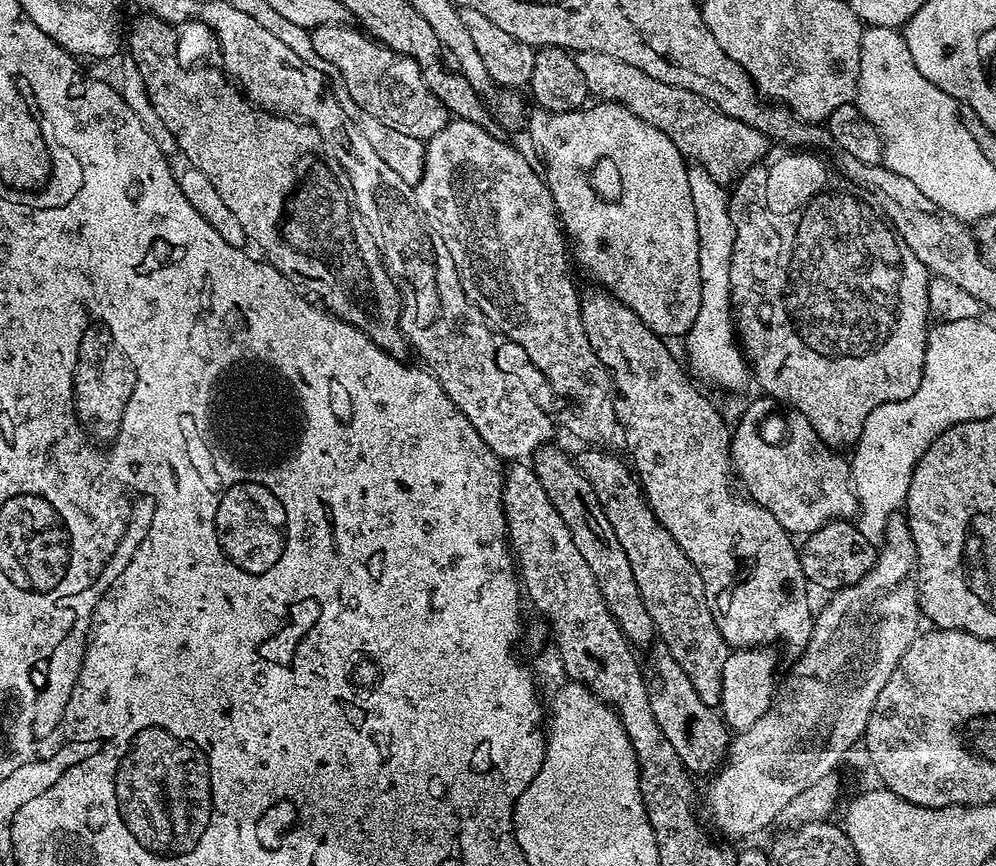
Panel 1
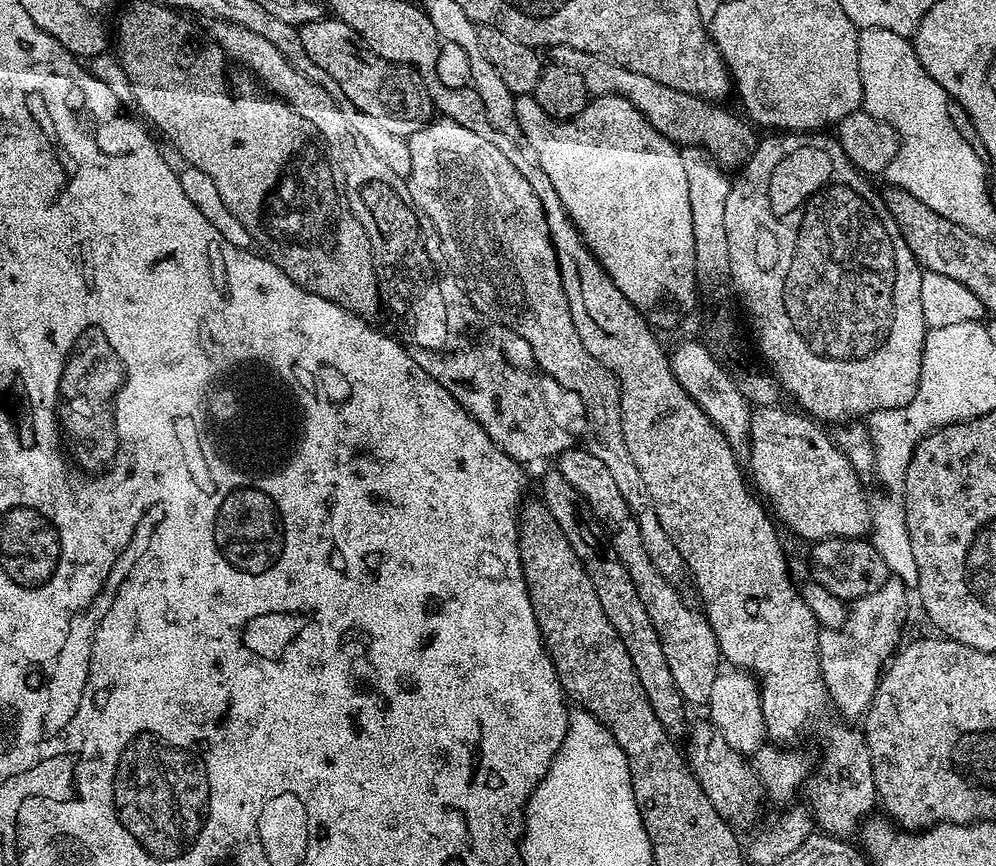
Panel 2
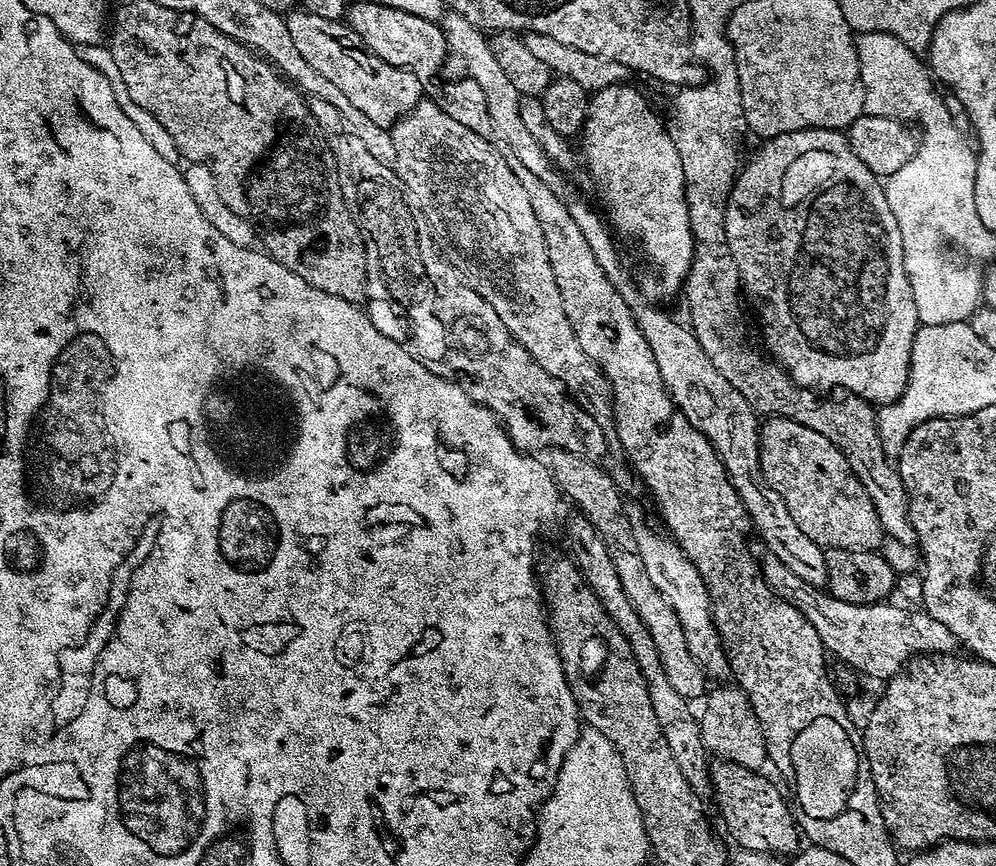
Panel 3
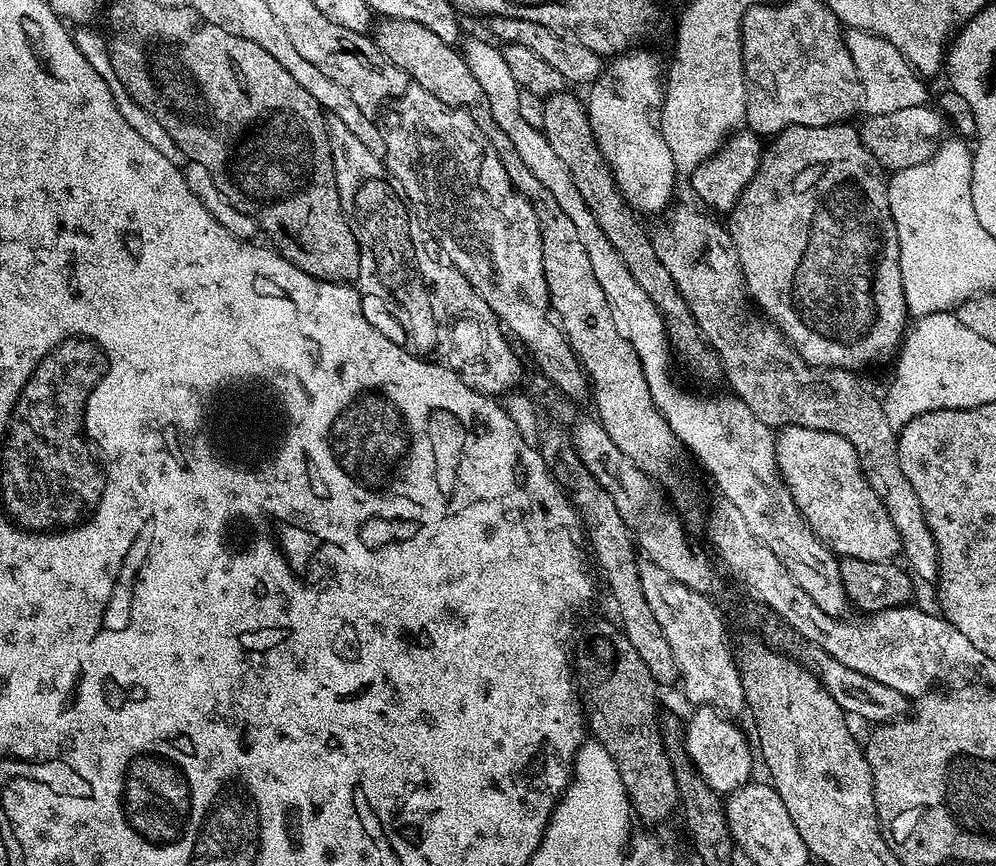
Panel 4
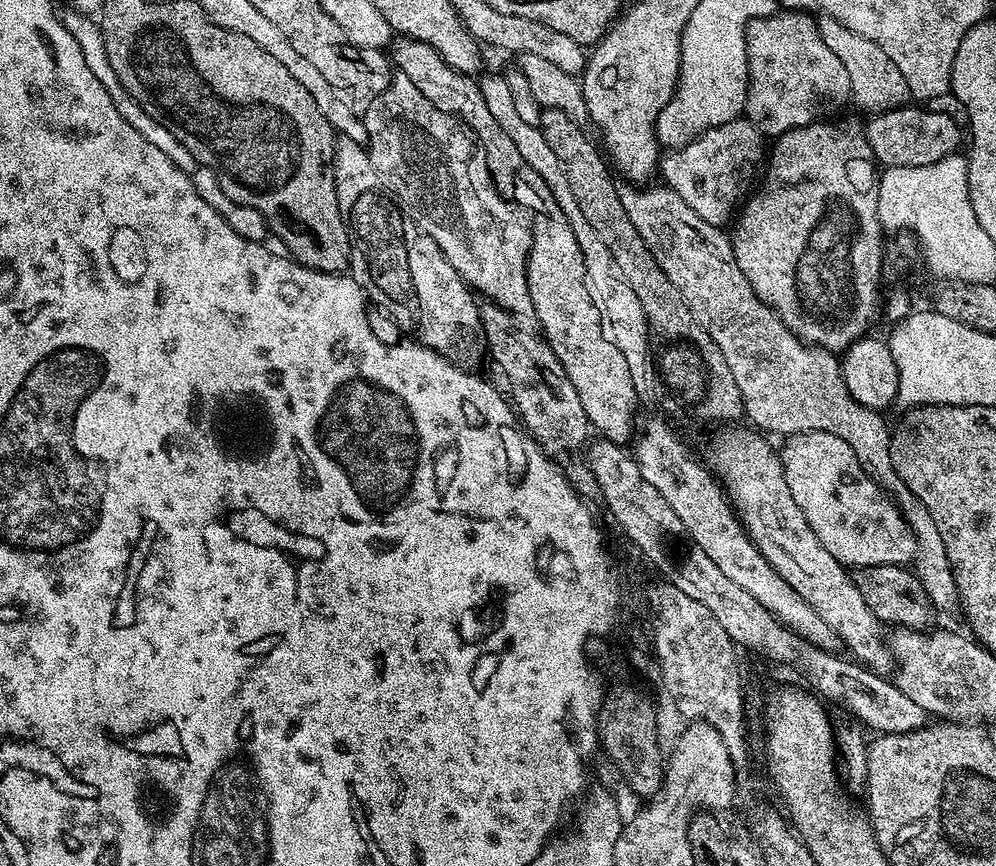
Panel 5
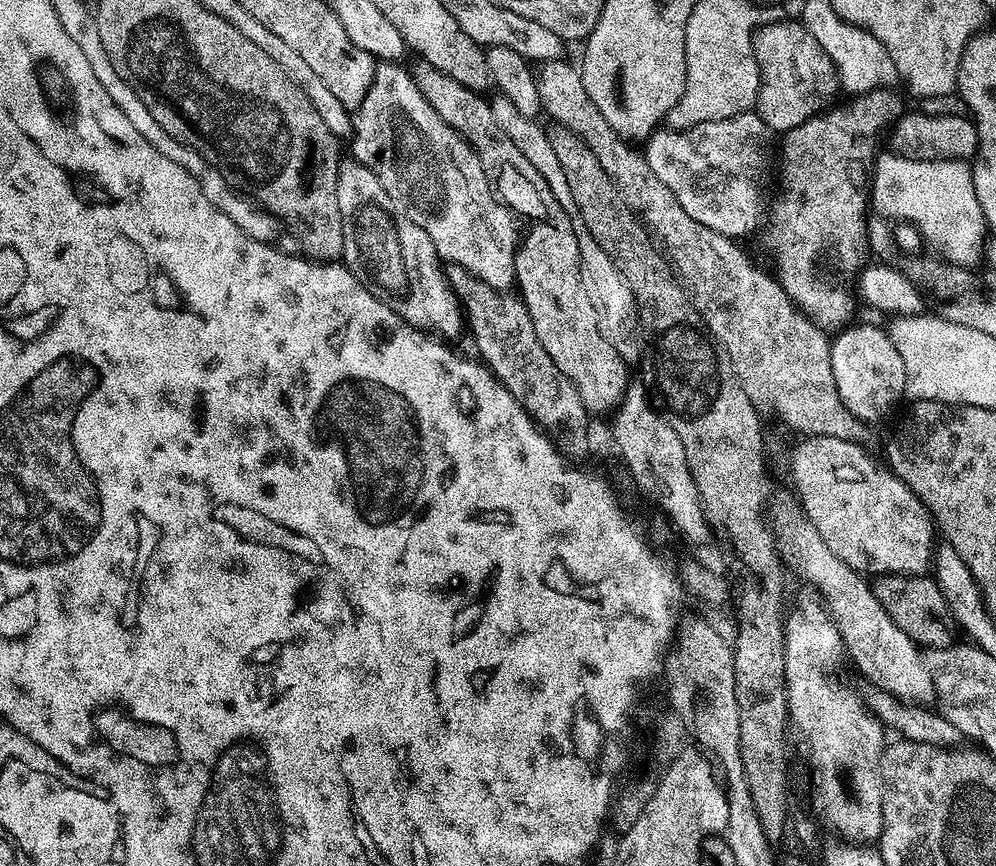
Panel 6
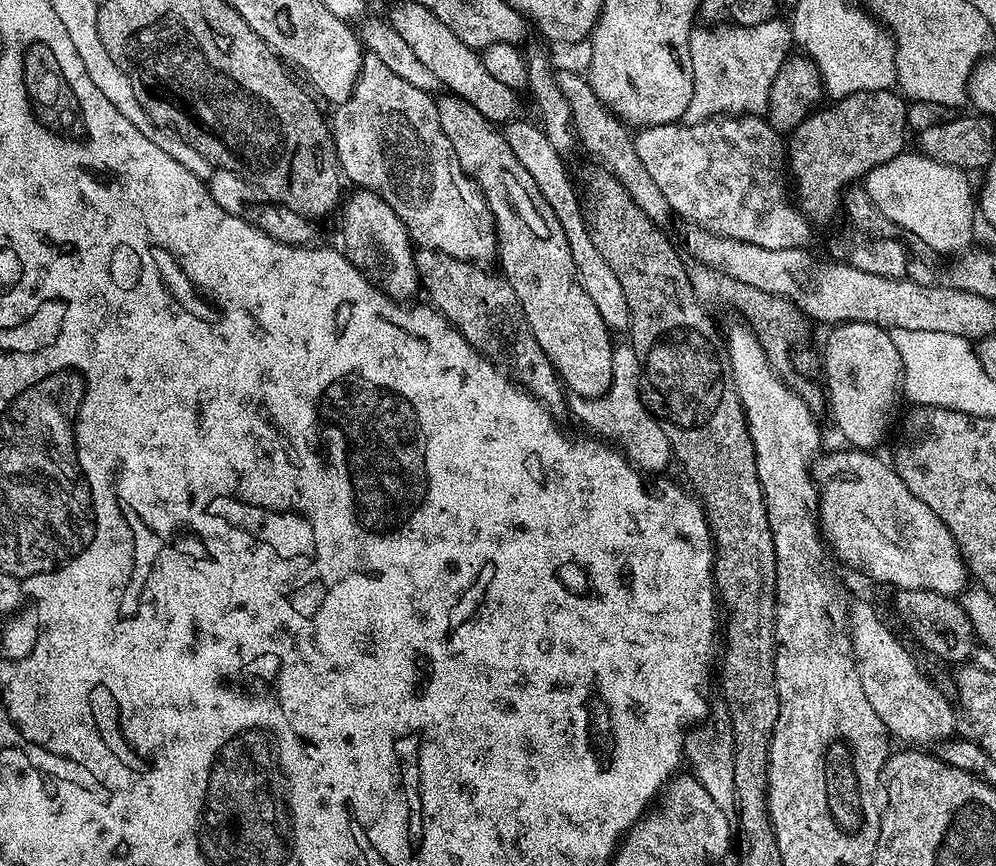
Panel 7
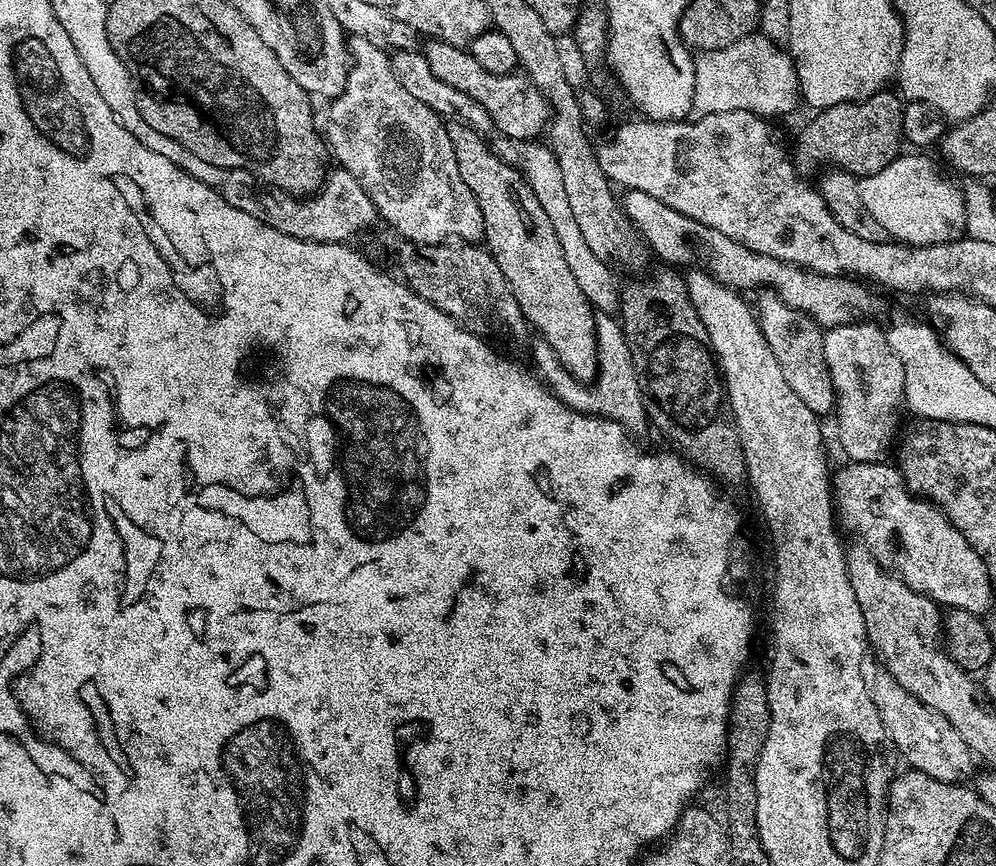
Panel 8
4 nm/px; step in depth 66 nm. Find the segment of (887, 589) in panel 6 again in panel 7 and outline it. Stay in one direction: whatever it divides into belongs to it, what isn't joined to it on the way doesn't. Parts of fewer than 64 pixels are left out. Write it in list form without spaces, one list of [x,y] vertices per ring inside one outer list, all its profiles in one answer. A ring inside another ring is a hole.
[[[899,589],[895,593],[900,612],[912,623],[912,632],[921,646],[940,660],[949,660],[952,666],[960,666],[971,661],[972,651],[978,648],[974,626],[966,614],[963,603],[951,596],[943,596],[930,590]]]

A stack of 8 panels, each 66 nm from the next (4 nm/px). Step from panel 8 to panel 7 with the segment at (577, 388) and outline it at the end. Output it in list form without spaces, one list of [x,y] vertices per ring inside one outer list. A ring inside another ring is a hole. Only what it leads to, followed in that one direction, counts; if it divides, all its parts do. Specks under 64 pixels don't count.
[[[617,343],[612,349],[612,381],[606,391],[594,398],[569,393],[566,408],[592,431],[589,433],[619,448],[641,473],[660,472],[668,463],[673,463],[672,447],[666,434],[662,434],[662,426],[648,413],[640,397],[638,354],[634,354],[631,343],[623,343]]]

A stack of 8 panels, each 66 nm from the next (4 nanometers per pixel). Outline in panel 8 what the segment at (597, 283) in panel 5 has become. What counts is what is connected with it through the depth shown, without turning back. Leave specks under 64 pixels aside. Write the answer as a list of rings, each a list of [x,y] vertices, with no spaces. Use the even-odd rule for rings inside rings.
[[[524,142],[519,145],[521,171],[527,180],[530,190],[534,190],[534,198],[538,198],[542,210],[546,210],[546,218],[550,218],[550,226],[554,226],[554,234],[558,234],[558,246],[562,246],[562,255],[566,258],[566,266],[570,266],[570,274],[574,274],[574,282],[578,282],[578,290],[600,314],[612,314],[619,309],[621,289],[616,288],[616,280],[612,277],[613,269],[598,254],[593,254],[590,246],[586,246],[586,238],[582,238],[582,229],[574,219],[570,210],[570,201],[566,195],[566,185],[562,182],[562,169],[558,167],[558,158],[552,149],[540,142]]]

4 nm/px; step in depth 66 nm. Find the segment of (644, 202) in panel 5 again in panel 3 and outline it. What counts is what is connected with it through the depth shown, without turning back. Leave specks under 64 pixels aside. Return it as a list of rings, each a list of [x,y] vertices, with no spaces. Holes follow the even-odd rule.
[[[700,251],[693,255],[688,276],[684,280],[682,296],[683,299],[688,299],[688,308],[692,311],[690,327],[698,338],[702,350],[706,350],[706,358],[710,358],[710,362],[714,362],[714,366],[718,366],[718,374],[722,374],[722,378],[726,378],[726,382],[730,382],[730,386],[734,386],[734,390],[738,390],[738,394],[742,394],[742,398],[746,398],[746,402],[750,402],[750,406],[761,417],[781,416],[782,418],[790,418],[802,426],[810,426],[810,430],[818,430],[818,434],[822,434],[822,438],[830,438],[830,442],[834,442],[834,446],[838,446],[838,450],[850,462],[850,466],[854,470],[858,482],[862,482],[866,494],[870,494],[870,502],[874,502],[874,506],[878,510],[878,518],[882,522],[885,533],[900,544],[915,545],[914,526],[908,517],[906,486],[900,477],[899,467],[894,466],[890,457],[884,453],[882,438],[876,425],[876,408],[869,404],[867,400],[851,394],[841,395],[841,400],[821,398],[812,389],[803,388],[793,382],[785,368],[781,364],[777,364],[771,355],[765,354],[763,351],[760,353],[748,341],[748,328],[744,325],[744,312],[740,309],[742,285],[738,274],[738,266],[732,261],[732,257],[728,255],[727,251]]]

